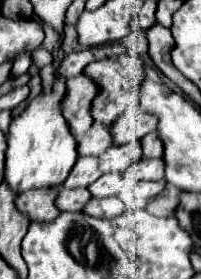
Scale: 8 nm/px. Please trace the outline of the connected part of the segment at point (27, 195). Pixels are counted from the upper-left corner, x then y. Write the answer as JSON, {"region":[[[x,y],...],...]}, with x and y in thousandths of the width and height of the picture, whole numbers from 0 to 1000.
{"region":[[[289,667],[269,674],[189,674],[189,681],[129,681],[90,703],[80,731],[109,760],[149,774],[149,789],[269,789],[299,753],[279,746],[279,703],[289,703]]]}

